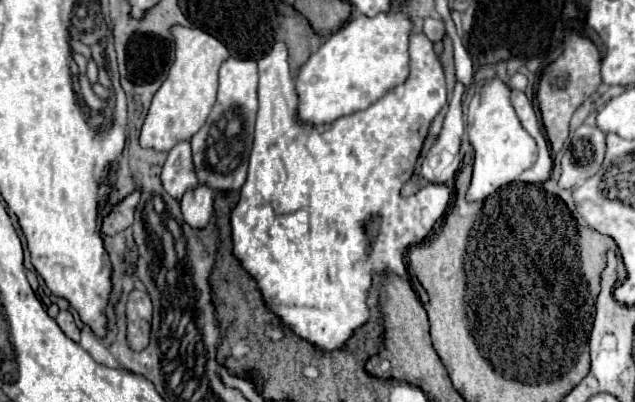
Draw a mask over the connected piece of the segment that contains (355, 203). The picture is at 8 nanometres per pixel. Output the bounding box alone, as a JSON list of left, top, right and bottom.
[230,32,451,352]

